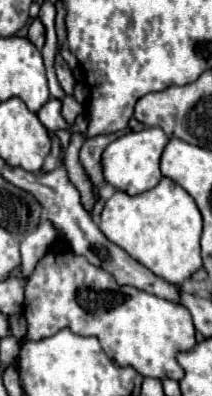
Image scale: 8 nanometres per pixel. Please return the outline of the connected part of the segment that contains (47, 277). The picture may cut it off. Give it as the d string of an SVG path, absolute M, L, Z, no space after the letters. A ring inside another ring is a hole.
M52 249L38 261L26 285L26 321L28 339L44 339L68 327L76 335L96 337L118 365L134 367L142 377L154 379L182 379L176 353L196 345L194 323L184 307L130 285L118 285L108 271L94 267L72 249Z

